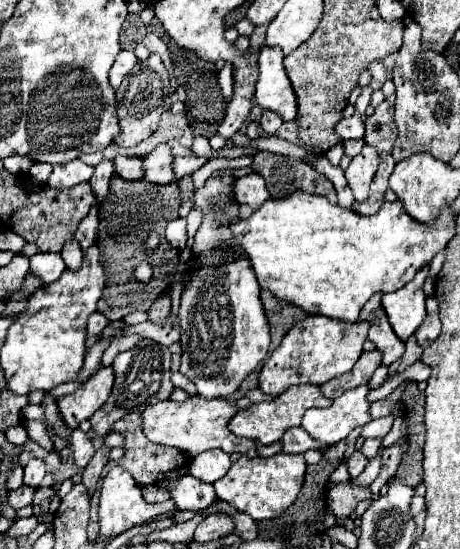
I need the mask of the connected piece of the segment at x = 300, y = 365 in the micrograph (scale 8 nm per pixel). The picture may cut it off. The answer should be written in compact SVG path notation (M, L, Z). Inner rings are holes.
M309 315L289 329L281 345L271 353L259 373L259 389L267 395L279 397L291 385L315 383L323 385L347 371L353 369L359 355L363 353L363 343L367 339L369 323L345 323L335 321L325 315Z

